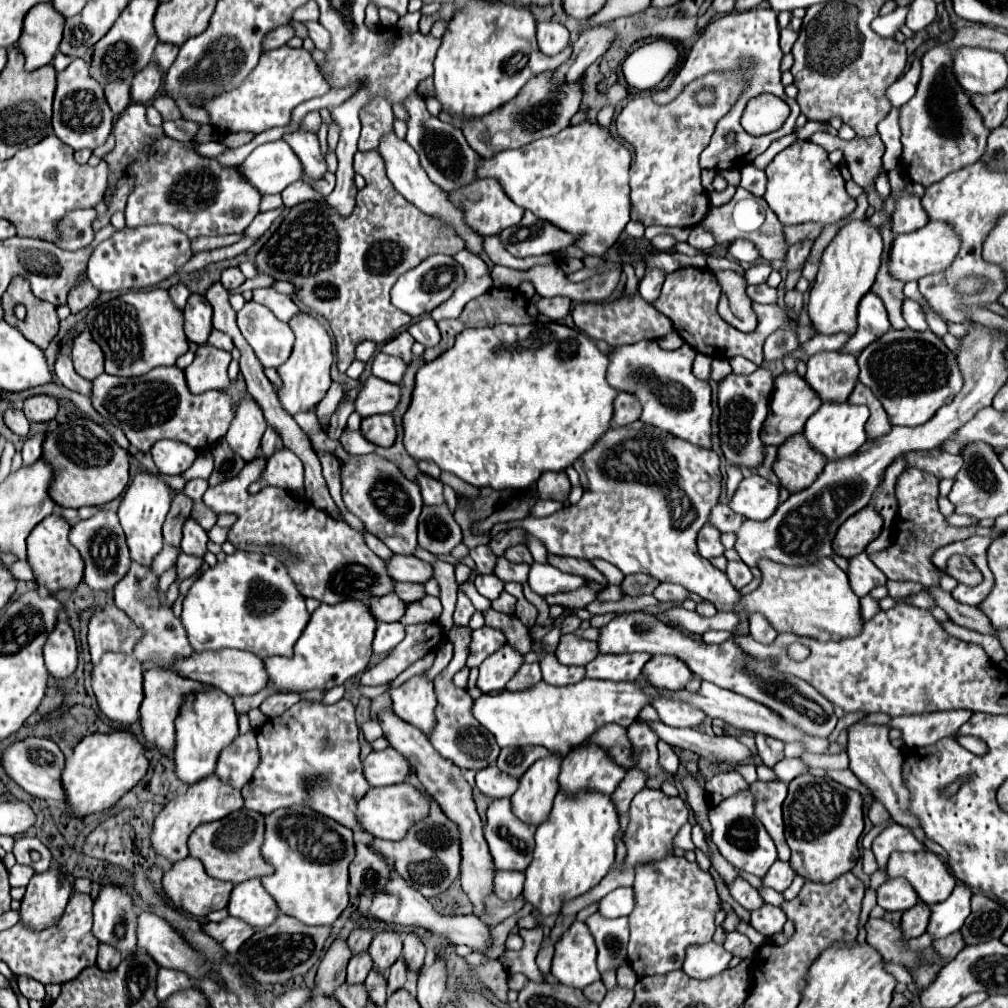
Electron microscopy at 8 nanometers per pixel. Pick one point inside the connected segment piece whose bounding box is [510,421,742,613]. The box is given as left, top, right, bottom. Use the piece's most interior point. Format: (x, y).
(647, 493)

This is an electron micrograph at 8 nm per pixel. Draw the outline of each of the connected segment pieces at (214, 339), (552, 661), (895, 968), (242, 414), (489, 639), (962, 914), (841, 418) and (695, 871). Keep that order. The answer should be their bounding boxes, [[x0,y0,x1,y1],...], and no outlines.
[[208,329,234,351],[540,655,586,685],[884,963,913,985],[226,395,268,461],[468,627,506,667],[928,885,972,939],[804,403,868,461],[628,855,722,977]]

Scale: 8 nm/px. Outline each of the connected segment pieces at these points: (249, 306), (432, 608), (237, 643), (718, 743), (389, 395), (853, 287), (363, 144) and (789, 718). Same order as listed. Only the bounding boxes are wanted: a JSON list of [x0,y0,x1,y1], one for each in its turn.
[[238,301,292,369],[402,595,442,625],[182,551,310,659],[650,723,752,765],[356,375,400,417],[806,221,884,335],[358,97,394,150],[598,611,838,739]]

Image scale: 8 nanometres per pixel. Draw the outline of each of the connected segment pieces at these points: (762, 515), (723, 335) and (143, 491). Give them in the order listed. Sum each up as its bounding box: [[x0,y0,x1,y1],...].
[[730,475,778,521],[652,267,768,365],[118,469,170,565]]

